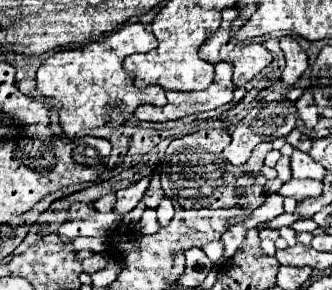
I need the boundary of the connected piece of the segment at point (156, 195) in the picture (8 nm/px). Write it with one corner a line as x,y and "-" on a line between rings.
155,174
155,176
151,178
151,182
149,182
149,188
147,188
145,196
143,196
143,202
145,202
149,208
157,208
163,196
165,196
165,192
163,192
163,188
161,188
161,184
159,184
159,174

